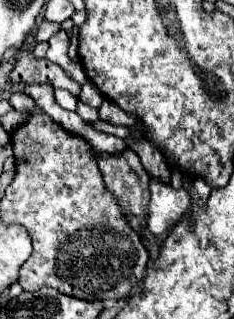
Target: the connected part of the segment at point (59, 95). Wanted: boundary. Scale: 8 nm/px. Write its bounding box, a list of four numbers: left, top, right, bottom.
[55,89,77,111]

